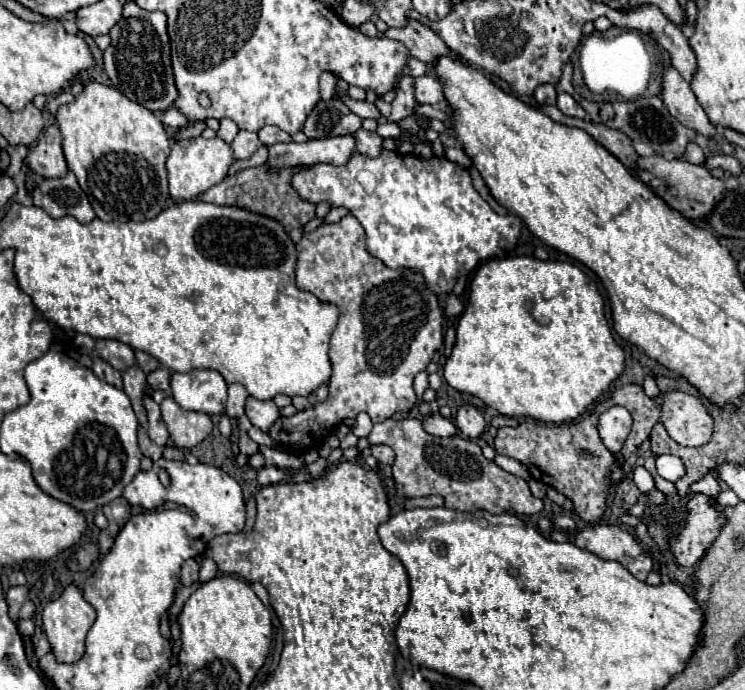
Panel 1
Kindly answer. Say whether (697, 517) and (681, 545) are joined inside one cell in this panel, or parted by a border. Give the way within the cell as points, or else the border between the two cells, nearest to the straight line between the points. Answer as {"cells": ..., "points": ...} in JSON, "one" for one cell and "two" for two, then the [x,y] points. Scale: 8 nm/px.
{"cells":"one","points":[[691,532]]}

